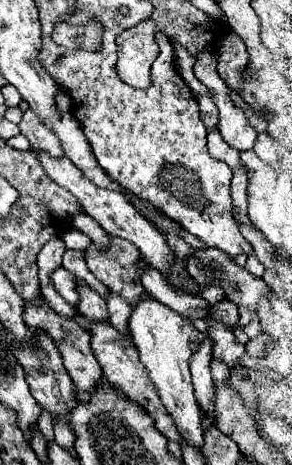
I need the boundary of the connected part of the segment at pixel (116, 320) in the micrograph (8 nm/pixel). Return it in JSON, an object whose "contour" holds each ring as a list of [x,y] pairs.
{"contour":[[[113,292],[107,296],[107,306],[111,314],[111,326],[115,326],[115,330],[121,332],[125,338],[131,338],[131,332],[129,332],[131,306],[127,306],[127,302],[123,302],[123,298],[119,298]]]}

